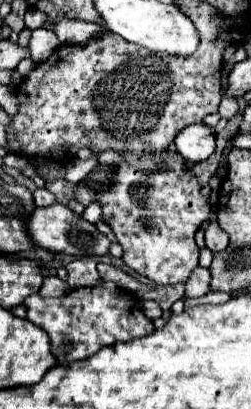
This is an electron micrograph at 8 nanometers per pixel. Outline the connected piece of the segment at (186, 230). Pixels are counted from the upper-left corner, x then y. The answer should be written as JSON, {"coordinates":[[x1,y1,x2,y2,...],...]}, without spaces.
{"coordinates":[[171,149,143,155,121,153,121,159,109,189,95,191,77,185,73,197,85,207,93,201,101,203,101,221,113,229,123,247,121,259,129,269,157,285,185,283,191,271,199,265,195,233,211,213,211,205,201,195,201,185,191,171,191,165]]}

